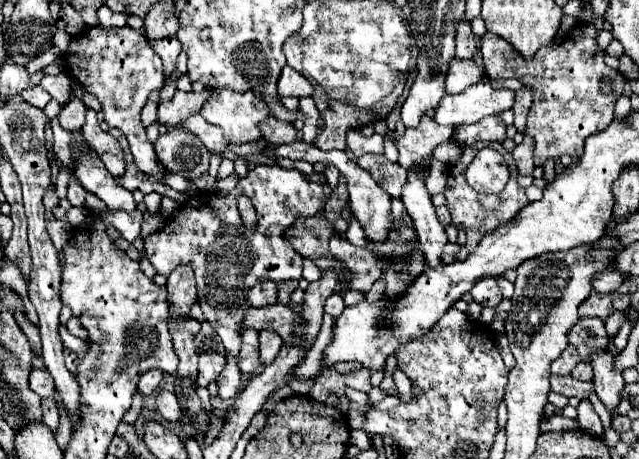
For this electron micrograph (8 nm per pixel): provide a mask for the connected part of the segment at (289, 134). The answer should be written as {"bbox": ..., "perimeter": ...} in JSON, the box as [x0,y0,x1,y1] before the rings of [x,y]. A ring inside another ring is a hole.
{"bbox":[262,118,298,144],"perimeter":[[[268,118],[268,122],[264,122],[262,126],[264,130],[264,140],[268,140],[270,144],[292,144],[298,140],[298,130],[290,124],[290,122],[282,122],[276,118]]]}

